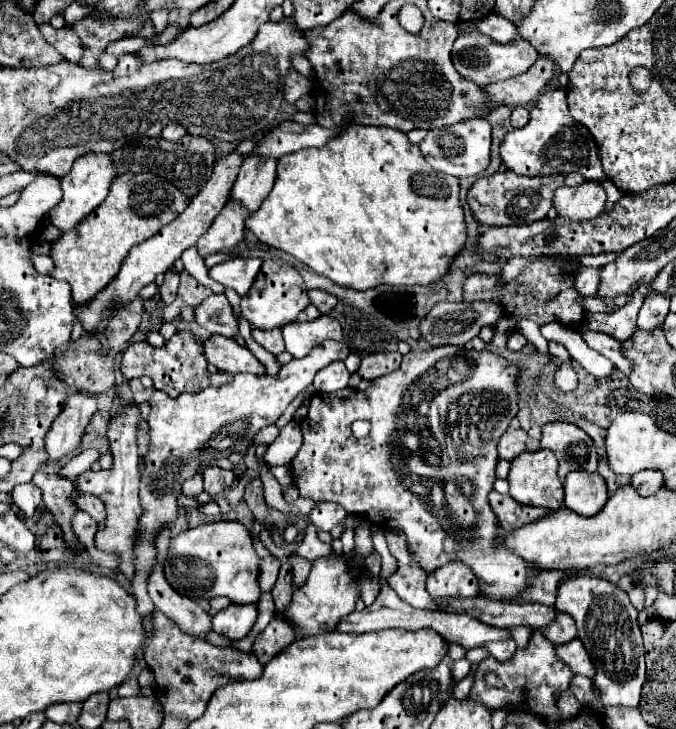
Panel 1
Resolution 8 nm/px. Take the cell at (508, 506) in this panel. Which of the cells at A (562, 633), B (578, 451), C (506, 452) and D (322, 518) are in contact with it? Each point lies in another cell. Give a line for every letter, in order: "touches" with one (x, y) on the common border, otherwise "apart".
A: apart
B: apart
C: apart
D: apart

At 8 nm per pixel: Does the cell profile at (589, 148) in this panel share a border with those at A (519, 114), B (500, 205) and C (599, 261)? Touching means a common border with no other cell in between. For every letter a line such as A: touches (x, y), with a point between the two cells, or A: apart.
A: touches (527, 121)
B: touches (544, 175)
C: apart

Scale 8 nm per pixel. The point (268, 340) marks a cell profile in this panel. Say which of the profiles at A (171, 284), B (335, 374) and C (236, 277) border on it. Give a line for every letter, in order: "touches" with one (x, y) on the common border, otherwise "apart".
A: apart
B: apart
C: apart

